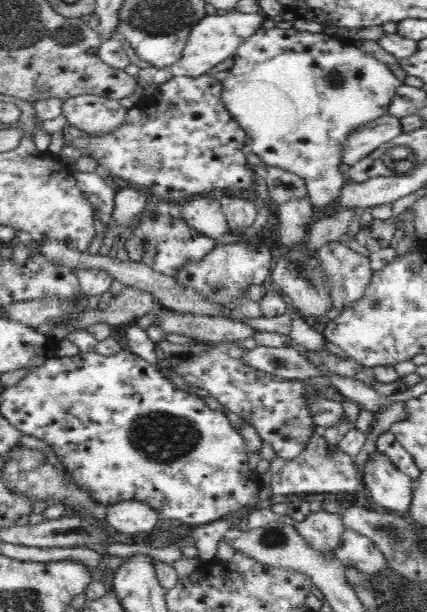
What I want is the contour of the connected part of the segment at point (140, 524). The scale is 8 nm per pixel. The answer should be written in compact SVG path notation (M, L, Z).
M137 500L123 501L108 506L105 523L124 533L126 537L133 533L150 533L157 528L159 512L145 502Z

